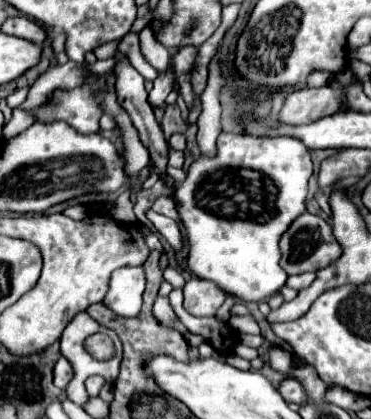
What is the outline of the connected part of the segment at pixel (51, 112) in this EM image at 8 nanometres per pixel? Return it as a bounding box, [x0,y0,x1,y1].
[33,86,101,134]

